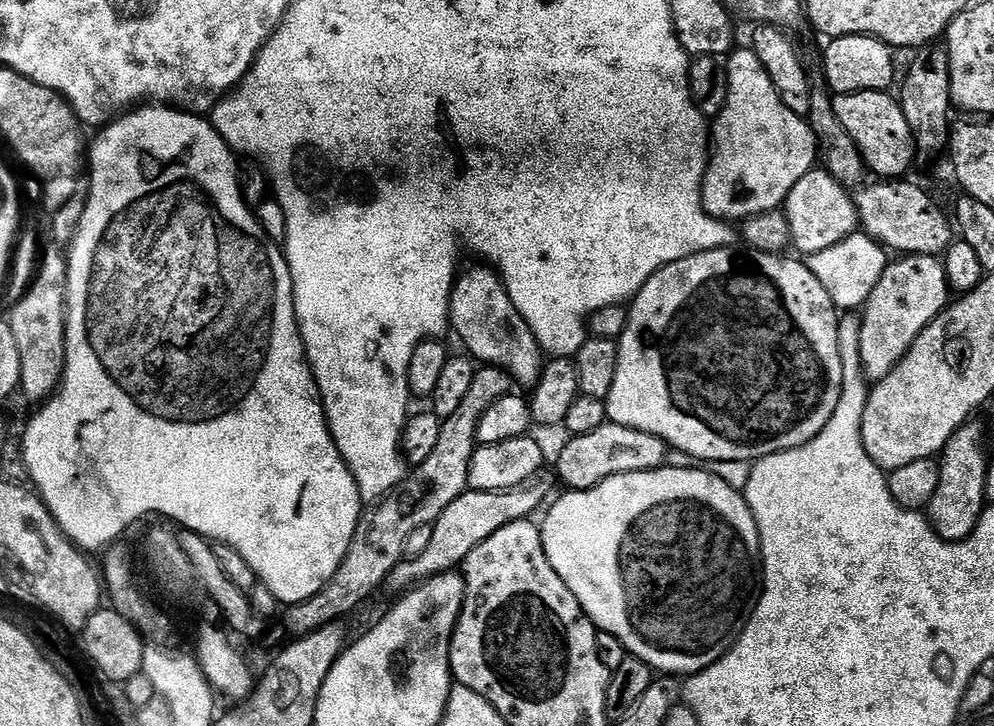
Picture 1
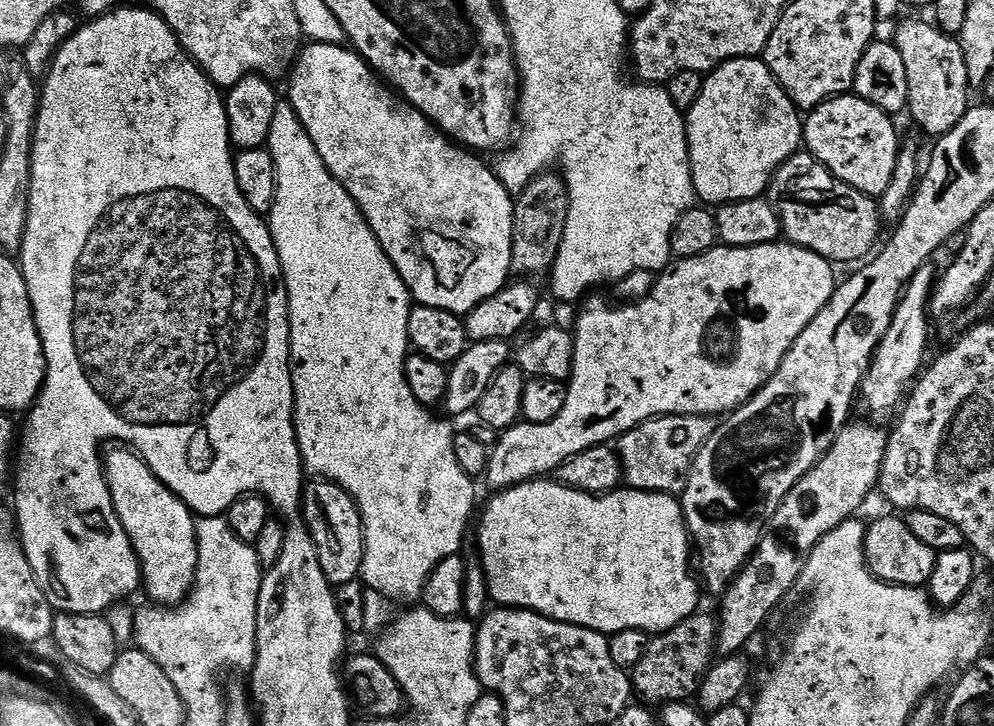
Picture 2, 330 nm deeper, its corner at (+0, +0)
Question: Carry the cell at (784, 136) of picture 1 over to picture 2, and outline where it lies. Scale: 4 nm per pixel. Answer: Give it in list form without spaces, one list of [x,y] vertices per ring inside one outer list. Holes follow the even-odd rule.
[[[743,56],[737,60],[726,60],[719,64],[714,71],[704,76],[702,94],[698,102],[686,114],[686,127],[688,129],[688,157],[692,167],[692,191],[697,197],[700,196],[705,205],[719,206],[722,204],[733,204],[739,200],[755,200],[763,197],[768,191],[768,186],[772,182],[776,171],[797,152],[801,151],[804,144],[804,120],[802,119],[801,109],[797,108],[796,103],[786,94],[786,90],[776,81],[774,74],[764,65],[763,59]]]

